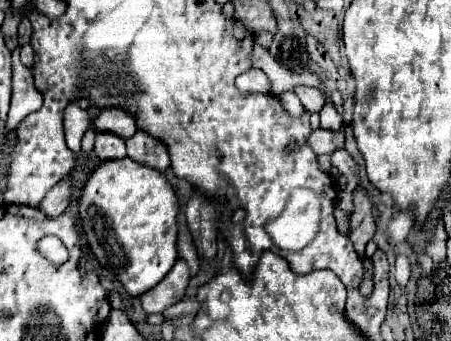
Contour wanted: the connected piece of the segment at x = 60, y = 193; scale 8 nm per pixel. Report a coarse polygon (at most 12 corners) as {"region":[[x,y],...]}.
{"region":[[61,180],[47,192],[39,208],[43,214],[65,212],[71,182]]}

